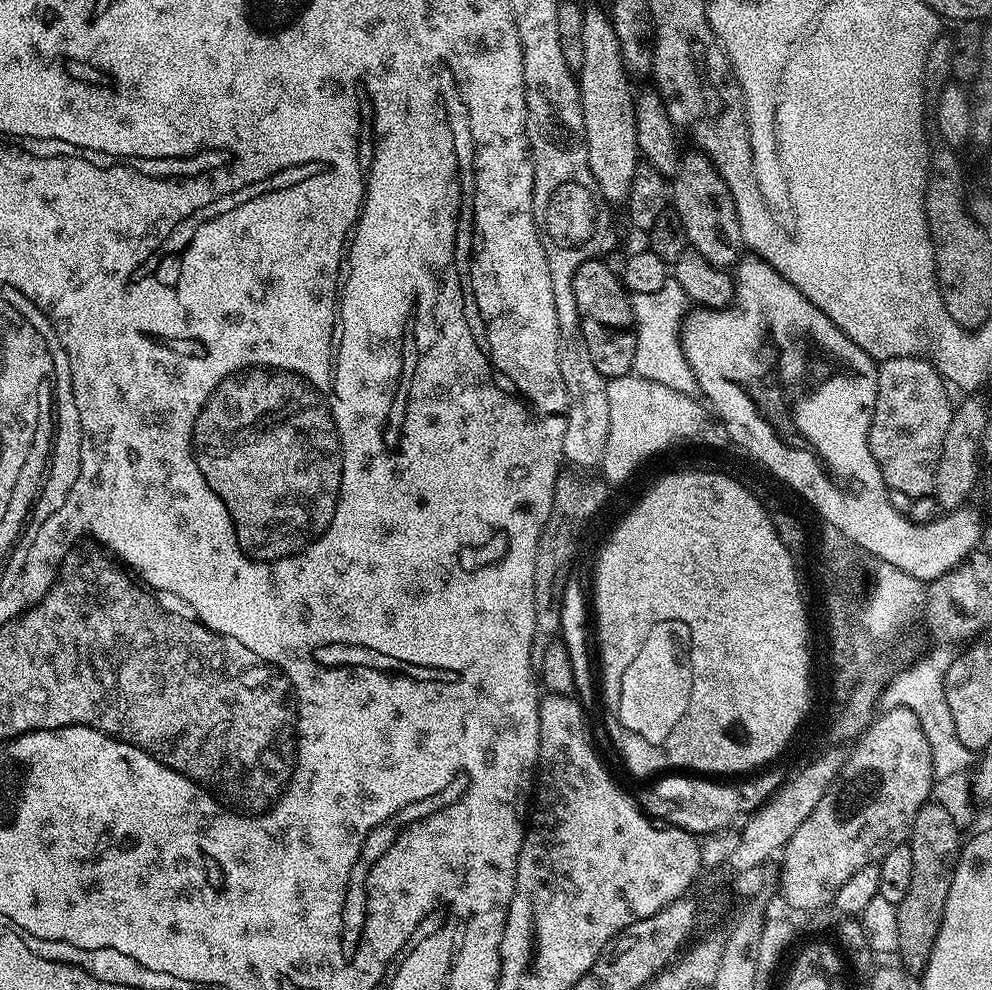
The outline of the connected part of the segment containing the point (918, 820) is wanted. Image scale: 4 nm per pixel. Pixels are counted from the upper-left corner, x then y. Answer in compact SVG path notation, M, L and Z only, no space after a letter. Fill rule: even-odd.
M929 802L918 810L912 823L912 833L908 835L907 845L910 850L914 871L910 877L910 890L906 898L896 905L898 910L898 957L899 963L909 973L916 974L928 963L936 935L942 922L944 903L950 894L950 882L960 858L962 839L961 829L935 802Z

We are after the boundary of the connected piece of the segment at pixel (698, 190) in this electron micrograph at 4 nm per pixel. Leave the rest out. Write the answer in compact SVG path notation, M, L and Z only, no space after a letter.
M699 150L685 151L680 157L680 169L670 180L670 204L676 209L682 226L686 226L686 238L691 251L702 254L716 268L731 269L741 259L742 248L738 214L734 210L732 189L726 186L722 174L710 162L710 158Z

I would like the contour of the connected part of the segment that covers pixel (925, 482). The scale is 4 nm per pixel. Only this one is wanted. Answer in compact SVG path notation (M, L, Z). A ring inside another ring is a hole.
M903 356L883 361L878 368L878 394L872 411L872 425L868 435L870 454L874 454L876 468L882 470L882 478L889 488L902 490L914 498L930 496L936 491L936 471L946 442L946 430L950 430L954 400L948 397L949 385L929 361L919 356Z

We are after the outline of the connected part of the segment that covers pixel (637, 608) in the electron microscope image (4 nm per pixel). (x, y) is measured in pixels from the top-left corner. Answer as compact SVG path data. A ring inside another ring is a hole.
M668 476L664 484L656 484L656 492L652 492L648 500L641 496L639 499L640 508L636 508L636 512L625 511L620 525L605 542L596 560L596 581L592 588L590 584L594 640L600 643L598 668L604 671L604 704L612 715L608 736L616 743L625 766L636 776L655 777L669 770L687 770L712 778L732 778L763 769L775 761L772 759L791 742L792 735L801 731L796 720L800 720L804 704L810 704L808 672L800 668L800 606L797 592L792 592L792 564L784 560L784 548L780 540L772 536L772 528L768 528L760 504L756 504L740 484L724 480L724 476Z

